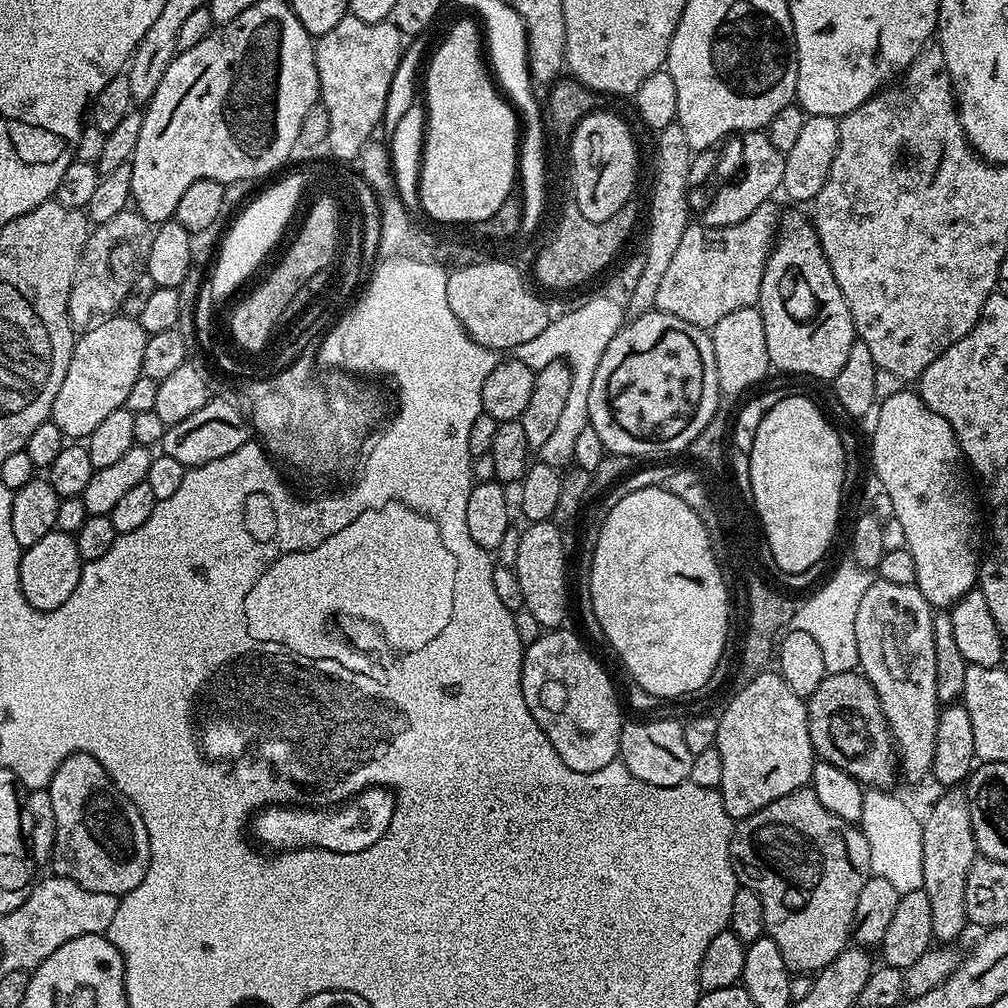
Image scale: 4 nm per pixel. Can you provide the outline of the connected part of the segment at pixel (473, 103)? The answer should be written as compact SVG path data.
M475 19L472 20L458 21L457 24L445 34L444 41L437 46L436 53L432 56L432 61L429 62L428 60L426 64L427 83L429 85L436 84L436 92L434 88L434 106L428 109L432 117L432 144L427 144L426 147L422 149L419 207L422 208L425 204L429 204L432 208L432 212L450 214L451 216L477 216L482 213L486 214L489 212L490 206L497 204L498 198L503 198L506 190L506 181L518 180L518 124L516 128L515 116L517 113L514 111L513 105L498 91L497 85L494 83L493 77L486 67L486 52L482 47L482 32L478 27L477 21Z

